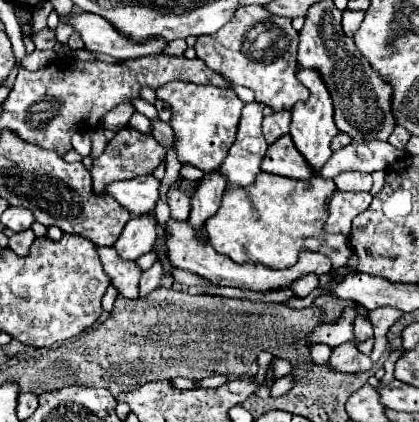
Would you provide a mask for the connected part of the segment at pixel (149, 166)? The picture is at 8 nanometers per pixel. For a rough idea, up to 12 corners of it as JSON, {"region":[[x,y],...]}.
{"region":[[124,127],[94,159],[94,193],[110,181],[150,175],[166,149]]}

